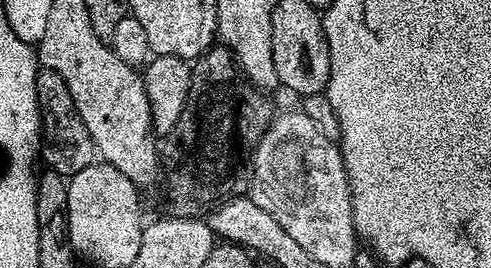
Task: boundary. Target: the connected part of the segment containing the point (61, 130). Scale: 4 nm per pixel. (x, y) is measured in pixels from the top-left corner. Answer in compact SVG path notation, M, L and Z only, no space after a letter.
M41 70L37 73L37 101L41 103L41 126L43 143L39 153L46 169L58 172L70 178L79 174L84 167L91 166L95 161L95 149L91 134L87 134L87 126L79 118L73 105L71 94L67 90L67 82L59 78L57 72Z

